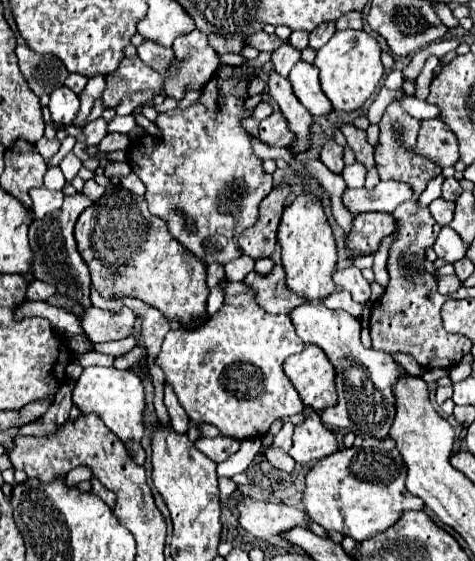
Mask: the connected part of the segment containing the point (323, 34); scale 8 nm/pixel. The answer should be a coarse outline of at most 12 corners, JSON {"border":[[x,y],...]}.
{"border":[[322,23],[310,33],[310,47],[320,49],[334,35],[334,23]]}

